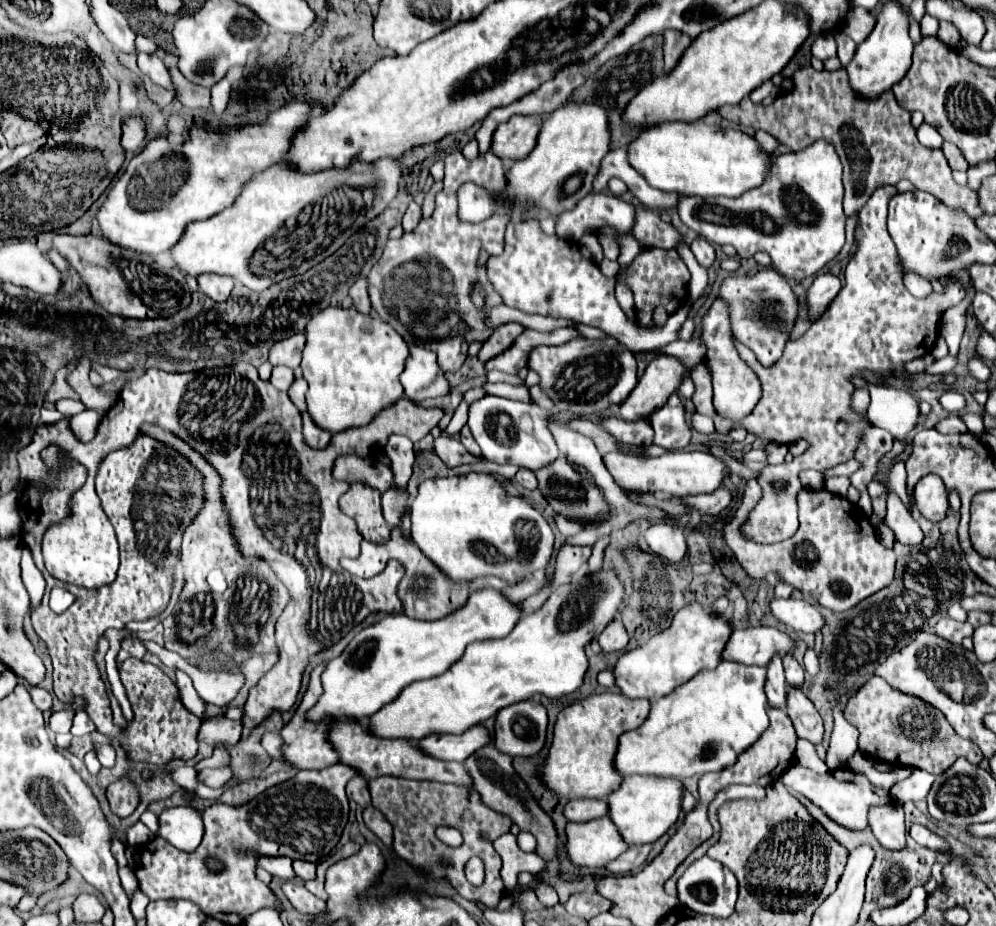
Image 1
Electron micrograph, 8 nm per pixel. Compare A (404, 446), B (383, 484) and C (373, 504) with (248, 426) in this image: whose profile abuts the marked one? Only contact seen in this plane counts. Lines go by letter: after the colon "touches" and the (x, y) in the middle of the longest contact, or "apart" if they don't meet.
A: touches (397, 434)
B: touches (340, 455)
C: touches (347, 514)

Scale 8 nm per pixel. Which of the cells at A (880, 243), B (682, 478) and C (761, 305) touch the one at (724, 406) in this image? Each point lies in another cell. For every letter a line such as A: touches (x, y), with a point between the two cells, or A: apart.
A: touches (757, 377)
B: apart
C: touches (729, 317)

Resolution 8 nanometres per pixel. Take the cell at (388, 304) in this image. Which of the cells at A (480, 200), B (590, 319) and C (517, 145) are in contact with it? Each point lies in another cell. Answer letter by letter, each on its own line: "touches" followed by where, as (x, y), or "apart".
A: touches (480, 188)
B: touches (491, 285)
C: touches (498, 156)

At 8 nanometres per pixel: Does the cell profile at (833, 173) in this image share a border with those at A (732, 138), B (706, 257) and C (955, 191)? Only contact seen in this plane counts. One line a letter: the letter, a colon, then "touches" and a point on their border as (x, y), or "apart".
A: touches (732, 197)
B: touches (705, 239)
C: touches (840, 162)

